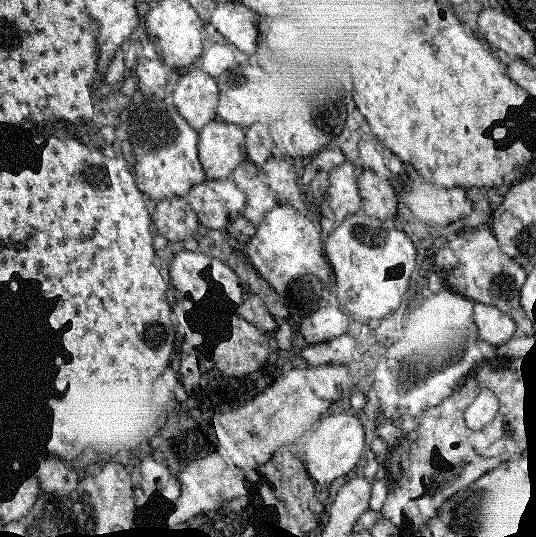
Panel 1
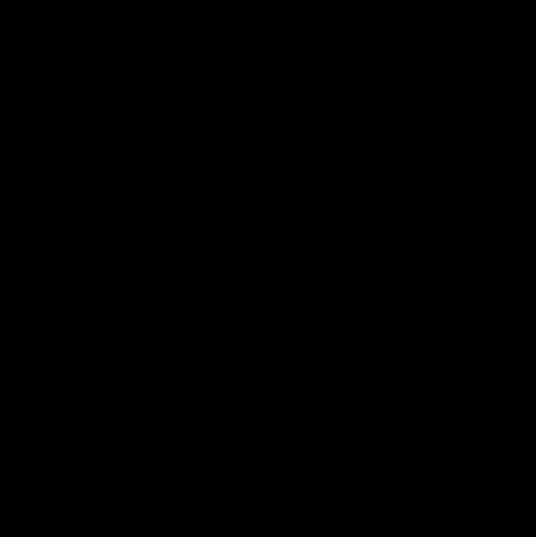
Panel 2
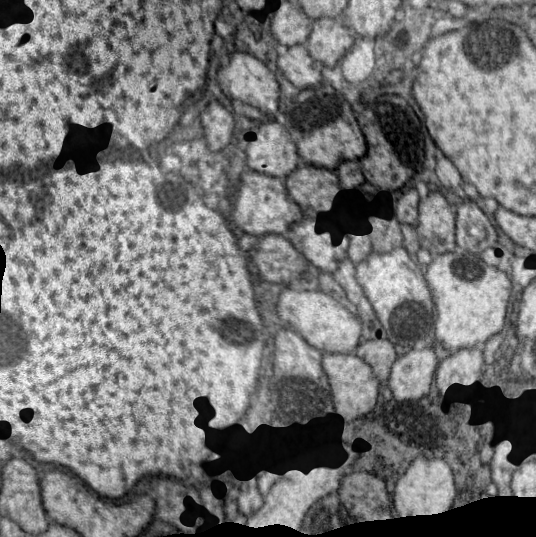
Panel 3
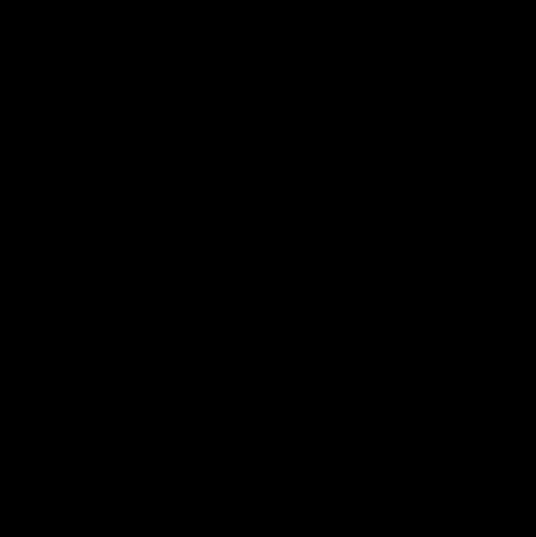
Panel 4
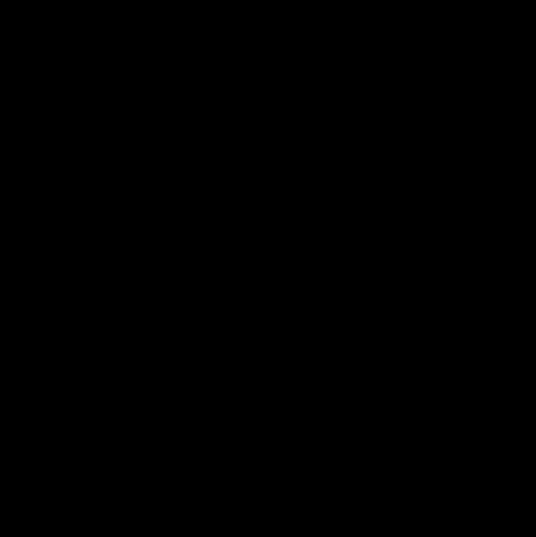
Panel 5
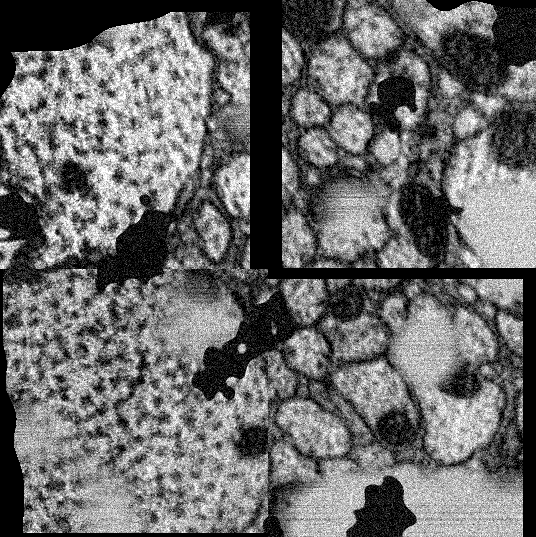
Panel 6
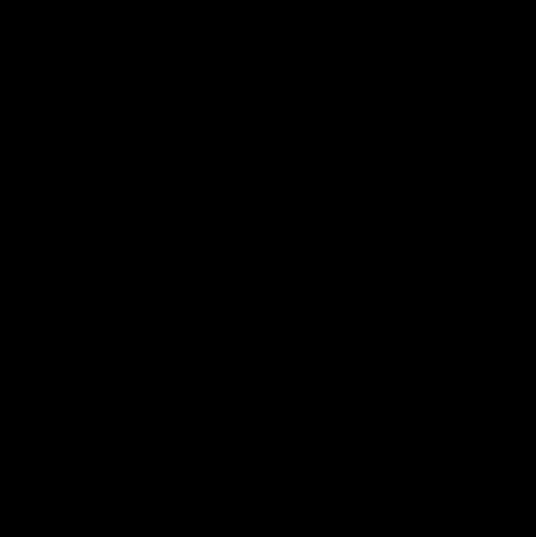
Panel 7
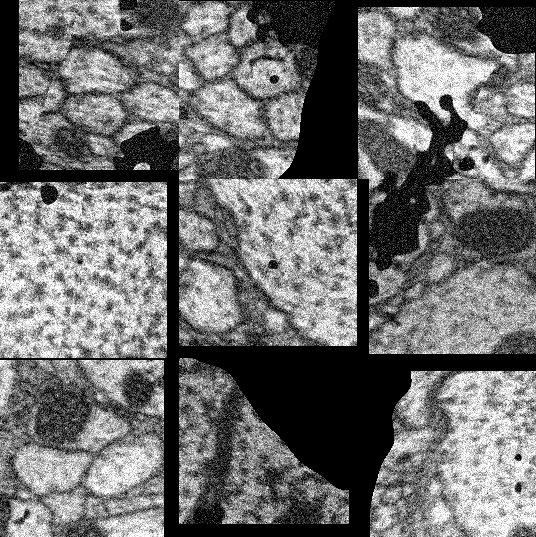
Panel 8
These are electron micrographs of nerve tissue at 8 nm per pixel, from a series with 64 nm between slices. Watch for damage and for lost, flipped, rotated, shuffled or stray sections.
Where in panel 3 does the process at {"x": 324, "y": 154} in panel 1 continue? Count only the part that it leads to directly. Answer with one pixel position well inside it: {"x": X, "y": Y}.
{"x": 407, "y": 211}

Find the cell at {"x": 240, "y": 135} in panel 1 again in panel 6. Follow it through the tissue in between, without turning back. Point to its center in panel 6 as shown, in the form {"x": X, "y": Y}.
{"x": 306, "y": 296}

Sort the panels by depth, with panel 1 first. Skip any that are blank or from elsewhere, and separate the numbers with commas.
1, 3, 8, 6

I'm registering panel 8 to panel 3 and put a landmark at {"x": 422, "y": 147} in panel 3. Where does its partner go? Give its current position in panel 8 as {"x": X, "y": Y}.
{"x": 474, "y": 243}

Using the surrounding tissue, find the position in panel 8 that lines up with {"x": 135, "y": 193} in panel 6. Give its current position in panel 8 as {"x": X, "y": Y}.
{"x": 260, "y": 195}

